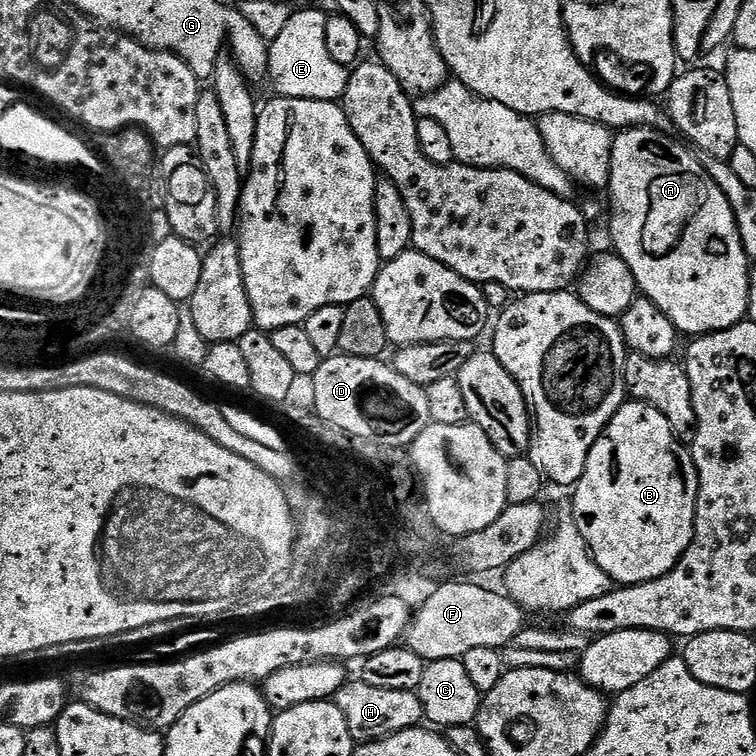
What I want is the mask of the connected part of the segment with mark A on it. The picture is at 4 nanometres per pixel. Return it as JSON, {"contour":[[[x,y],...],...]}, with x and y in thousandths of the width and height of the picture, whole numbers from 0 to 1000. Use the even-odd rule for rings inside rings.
{"contour":[[[828,169],[813,176],[810,188],[810,202],[806,209],[806,235],[802,247],[804,265],[810,269],[810,323],[808,327],[823,347],[832,353],[833,362],[841,370],[843,382],[892,426],[896,440],[910,443],[910,447],[934,444],[939,439],[954,439],[966,431],[980,427],[989,415],[989,362],[992,345],[987,331],[979,319],[974,303],[974,290],[963,265],[952,255],[951,249],[943,246],[930,231],[919,233],[915,222],[905,217],[899,208],[899,196],[889,185],[877,180],[877,173],[865,169]]]}

